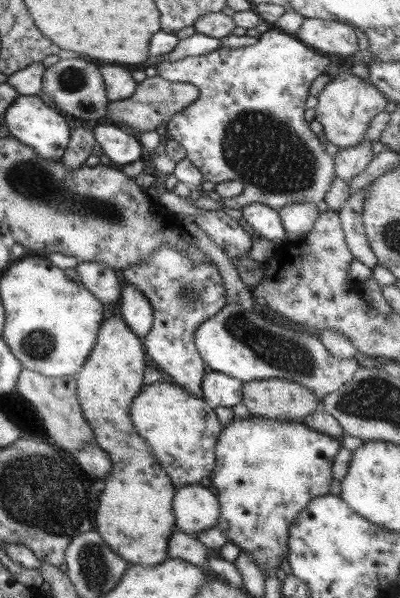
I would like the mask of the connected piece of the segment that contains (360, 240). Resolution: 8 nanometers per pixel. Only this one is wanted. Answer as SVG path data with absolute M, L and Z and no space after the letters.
M364 189L352 192L350 197L342 204L338 215L345 244L351 256L363 263L368 269L372 269L377 264L377 259L370 249L362 225L362 203L364 200Z

